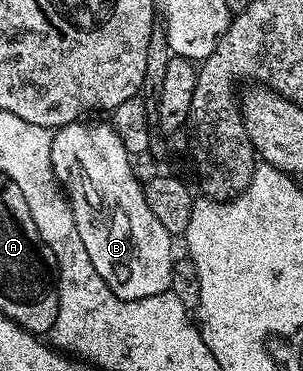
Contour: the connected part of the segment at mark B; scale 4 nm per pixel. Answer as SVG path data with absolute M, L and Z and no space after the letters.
M90 121L69 123L57 128L53 132L54 140L52 141L52 167L62 190L66 192L66 197L70 200L70 208L76 217L76 229L80 229L80 237L84 241L84 249L88 249L88 257L92 257L92 265L96 265L96 273L100 273L100 277L104 277L108 289L112 289L112 293L116 293L116 297L121 299L143 299L144 297L159 295L161 291L168 291L170 290L170 278L172 277L172 269L176 258L174 247L170 244L173 243L172 236L168 233L168 229L164 229L164 225L160 225L156 213L152 213L152 209L148 209L146 188L143 180L141 178L138 180L138 175L134 172L133 165L130 164L133 163L132 157L124 149L124 141L120 141L120 137L114 132L113 126L109 122L86 122Z

